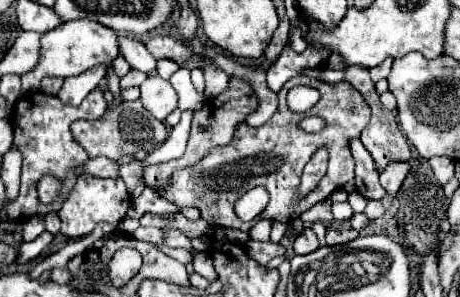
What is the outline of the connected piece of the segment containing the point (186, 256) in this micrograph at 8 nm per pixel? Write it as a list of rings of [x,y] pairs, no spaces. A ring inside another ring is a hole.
[[[155,245],[155,247],[159,247],[165,255],[173,257],[173,259],[177,259],[181,263],[191,263],[191,259],[193,259],[193,253],[189,249],[171,249],[171,247],[165,247],[165,245]]]

